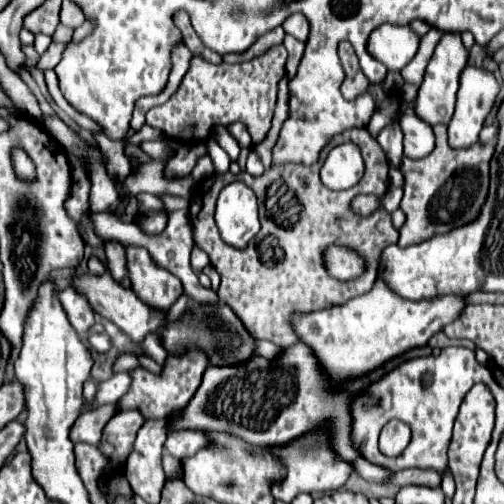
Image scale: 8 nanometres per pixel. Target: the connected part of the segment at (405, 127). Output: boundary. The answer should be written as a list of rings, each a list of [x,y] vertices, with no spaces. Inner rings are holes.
[[[402,85],[400,93],[406,99],[406,111],[400,119],[400,127],[404,133],[404,155],[408,159],[422,159],[432,153],[434,149],[434,133],[426,121],[420,121],[414,111],[414,97],[418,87]],[[410,99],[410,101],[408,101]]]

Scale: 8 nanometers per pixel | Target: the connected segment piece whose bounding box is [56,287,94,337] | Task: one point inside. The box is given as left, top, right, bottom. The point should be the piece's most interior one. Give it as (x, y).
(75, 306)

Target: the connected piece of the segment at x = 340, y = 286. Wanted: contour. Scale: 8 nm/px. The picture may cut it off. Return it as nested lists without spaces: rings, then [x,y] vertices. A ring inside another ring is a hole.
[[[350,129],[350,131],[344,131],[344,133],[336,135],[330,141],[328,149],[332,149],[334,145],[340,145],[340,143],[348,143],[348,141],[356,143],[360,147],[364,163],[366,163],[366,171],[364,171],[364,179],[360,183],[356,183],[352,189],[346,189],[346,191],[332,191],[332,189],[326,189],[322,185],[322,181],[320,181],[320,165],[322,165],[322,161],[318,161],[318,163],[314,163],[310,167],[304,167],[304,165],[270,167],[260,177],[252,177],[246,171],[242,171],[238,175],[232,175],[232,173],[212,175],[212,177],[208,177],[208,179],[204,179],[200,183],[202,191],[200,191],[200,197],[194,199],[192,215],[190,215],[192,225],[194,225],[194,245],[198,249],[206,251],[206,255],[210,257],[210,265],[220,273],[220,279],[222,279],[222,283],[218,287],[220,301],[224,301],[240,317],[240,321],[246,325],[248,333],[254,339],[266,339],[266,341],[272,341],[278,347],[288,347],[288,345],[296,343],[298,337],[294,335],[294,331],[290,327],[290,313],[292,311],[304,311],[304,313],[320,311],[320,309],[328,309],[328,307],[334,307],[334,305],[344,305],[346,301],[350,301],[356,295],[364,295],[374,285],[376,267],[378,267],[378,259],[380,259],[382,249],[386,245],[392,245],[392,243],[398,241],[398,231],[394,229],[392,219],[390,219],[390,215],[384,209],[372,213],[370,217],[352,215],[348,205],[350,205],[352,197],[356,197],[358,193],[372,193],[372,195],[378,195],[378,197],[382,197],[386,193],[386,189],[388,189],[388,161],[384,157],[382,147],[376,145],[376,141],[370,137],[370,133],[366,129]],[[232,181],[244,181],[248,187],[254,189],[254,193],[258,197],[262,229],[248,243],[246,249],[236,249],[236,247],[230,247],[228,243],[224,243],[220,239],[218,227],[214,223],[214,205],[216,205],[218,193],[220,193],[220,189],[224,185],[228,185]],[[332,243],[348,245],[348,247],[356,249],[360,255],[364,255],[364,259],[368,263],[368,273],[362,275],[360,279],[354,279],[354,281],[348,281],[348,283],[334,281],[324,271],[324,265],[322,265],[322,251],[328,245],[332,245]]]

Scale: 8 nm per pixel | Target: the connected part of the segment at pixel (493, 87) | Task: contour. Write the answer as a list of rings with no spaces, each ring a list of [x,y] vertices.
[[[466,65],[462,75],[460,75],[460,87],[458,87],[458,99],[456,99],[456,111],[452,115],[452,121],[448,123],[448,141],[452,147],[462,149],[470,147],[472,143],[478,141],[478,133],[484,125],[484,119],[492,111],[496,103],[496,95],[500,91],[500,85],[494,77],[492,71],[486,67],[476,67],[476,65]]]

